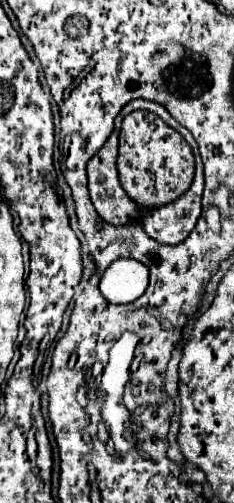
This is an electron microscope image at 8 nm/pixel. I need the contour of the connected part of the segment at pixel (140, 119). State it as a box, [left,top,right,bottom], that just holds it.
[118,111,194,209]

